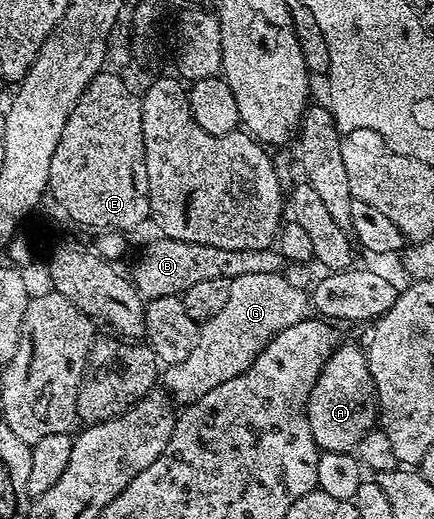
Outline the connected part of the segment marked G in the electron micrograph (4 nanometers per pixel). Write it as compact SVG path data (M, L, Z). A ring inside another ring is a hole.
M249 273L231 279L231 299L219 315L201 325L191 355L163 371L163 385L179 403L195 402L224 381L242 374L275 335L311 315L309 293L285 278L276 273Z

